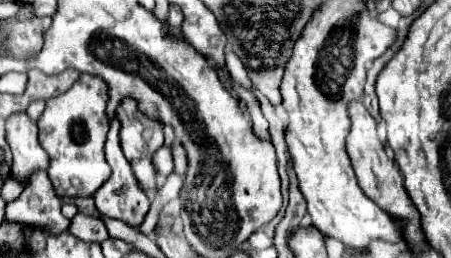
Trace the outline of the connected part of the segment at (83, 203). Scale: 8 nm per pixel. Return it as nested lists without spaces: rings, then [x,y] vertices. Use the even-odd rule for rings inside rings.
[[[64,197],[64,203],[74,203],[74,205],[78,205],[78,211],[80,211],[80,213],[86,213],[86,215],[98,215],[92,197],[78,197],[78,199]]]

